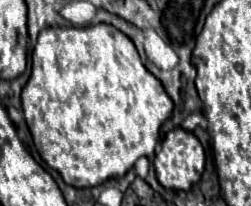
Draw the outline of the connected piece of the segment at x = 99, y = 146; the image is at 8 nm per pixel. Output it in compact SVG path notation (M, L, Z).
M96 24L96 26L86 26L86 28L74 28L74 26L68 26L68 28L46 28L40 32L38 36L38 42L34 46L34 52L32 52L32 74L30 74L30 80L28 84L24 86L22 90L22 111L24 113L24 119L28 128L30 128L30 134L32 134L32 140L34 140L34 146L36 150L40 152L42 160L52 168L56 170L66 184L74 186L74 188L92 188L92 186L98 186L110 178L120 178L124 176L132 166L134 162L140 158L140 156L148 156L152 158L154 156L154 150L156 150L156 144L160 140L160 126L170 118L172 114L172 100L170 96L166 94L166 90L162 88L160 80L154 78L142 64L138 52L136 52L136 46L132 44L132 40L122 34L118 28L112 28L110 24Z

